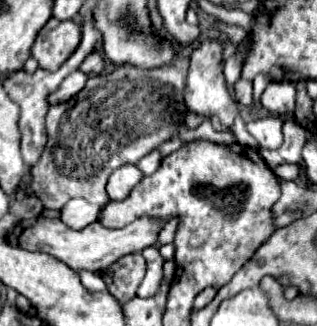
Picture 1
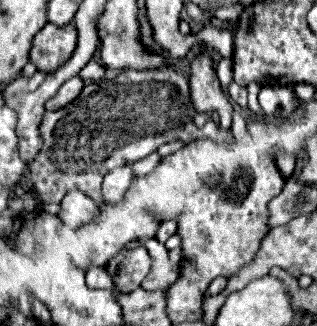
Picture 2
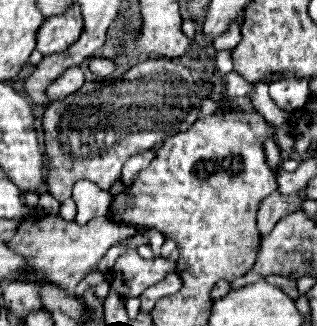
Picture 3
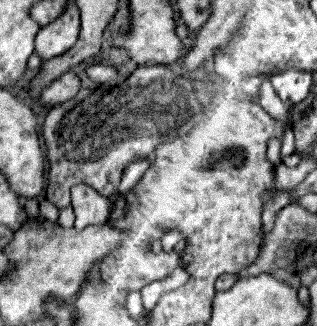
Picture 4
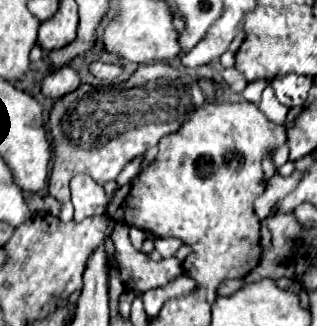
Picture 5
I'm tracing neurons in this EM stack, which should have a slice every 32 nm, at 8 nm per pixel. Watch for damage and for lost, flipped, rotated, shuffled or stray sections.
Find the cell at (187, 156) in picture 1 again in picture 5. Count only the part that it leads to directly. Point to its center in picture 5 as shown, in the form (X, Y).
(203, 193)

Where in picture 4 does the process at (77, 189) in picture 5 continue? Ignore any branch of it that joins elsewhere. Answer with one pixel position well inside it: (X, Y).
(92, 209)

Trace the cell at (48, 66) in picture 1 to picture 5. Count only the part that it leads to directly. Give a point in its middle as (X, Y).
(63, 29)

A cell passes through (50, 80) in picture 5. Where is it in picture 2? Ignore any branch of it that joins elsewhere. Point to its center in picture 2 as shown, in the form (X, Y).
(69, 91)

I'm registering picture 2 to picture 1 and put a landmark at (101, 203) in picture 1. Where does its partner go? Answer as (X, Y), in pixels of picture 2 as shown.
(95, 201)

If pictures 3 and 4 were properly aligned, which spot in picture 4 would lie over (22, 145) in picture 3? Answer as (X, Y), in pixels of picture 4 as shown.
(20, 151)

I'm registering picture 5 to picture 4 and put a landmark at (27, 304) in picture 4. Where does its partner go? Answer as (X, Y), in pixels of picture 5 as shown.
(31, 299)

